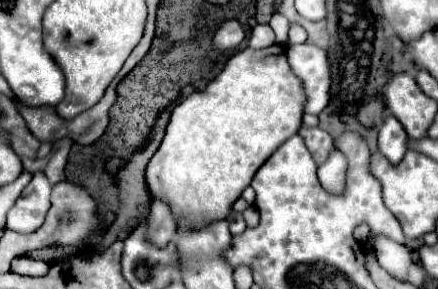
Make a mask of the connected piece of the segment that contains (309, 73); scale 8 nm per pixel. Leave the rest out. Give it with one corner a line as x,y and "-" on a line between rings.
298,44
288,46
288,60
294,74
304,80
304,90
308,96
304,112
318,114
318,110
322,110
322,96
330,96
332,86
328,52
318,46

